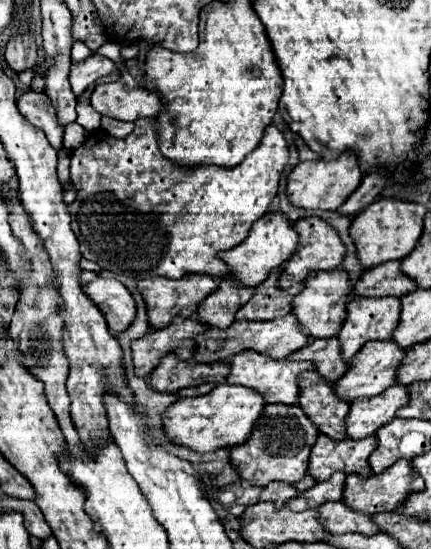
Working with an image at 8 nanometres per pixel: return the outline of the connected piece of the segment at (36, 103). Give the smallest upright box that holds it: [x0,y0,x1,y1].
[16,91,64,149]

